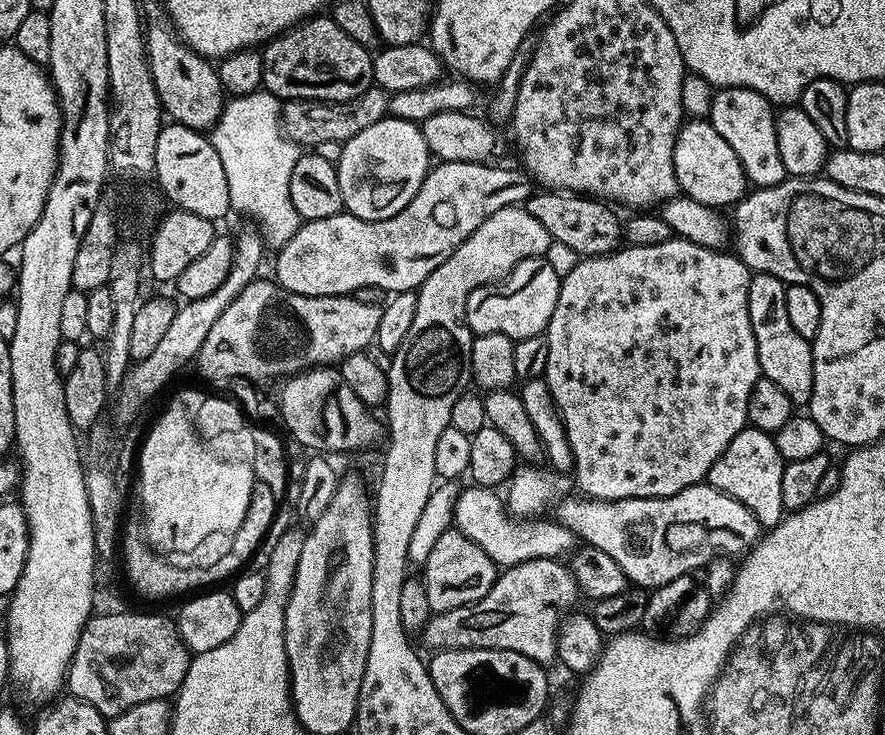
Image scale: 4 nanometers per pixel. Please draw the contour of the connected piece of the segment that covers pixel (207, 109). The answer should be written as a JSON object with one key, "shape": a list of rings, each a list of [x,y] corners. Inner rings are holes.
{"shape":[[[157,8],[146,12],[147,19],[148,16],[152,19],[146,24],[146,51],[160,107],[167,115],[169,112],[177,124],[197,130],[211,129],[220,119],[226,103],[226,93],[213,61],[188,47]]]}

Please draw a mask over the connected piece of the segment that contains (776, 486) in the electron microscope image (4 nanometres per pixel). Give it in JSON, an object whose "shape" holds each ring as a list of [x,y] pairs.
{"shape":[[[746,426],[722,450],[722,454],[710,466],[706,480],[722,494],[746,506],[760,523],[761,529],[767,530],[780,523],[786,515],[782,502],[782,470],[785,460],[778,454],[775,439],[769,433]]]}

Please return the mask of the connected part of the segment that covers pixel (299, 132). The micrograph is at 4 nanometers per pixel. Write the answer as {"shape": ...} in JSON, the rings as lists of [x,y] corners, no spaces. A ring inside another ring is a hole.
{"shape":[[[373,86],[358,98],[343,102],[286,100],[280,106],[280,127],[289,140],[301,146],[315,146],[322,142],[343,144],[345,140],[354,138],[354,134],[362,134],[366,126],[374,126],[374,122],[385,119],[388,97],[389,93],[384,89]]]}

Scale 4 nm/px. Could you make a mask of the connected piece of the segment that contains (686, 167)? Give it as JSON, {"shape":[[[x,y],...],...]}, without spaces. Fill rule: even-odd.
{"shape":[[[704,118],[689,119],[676,135],[674,174],[683,195],[719,210],[743,200],[750,188],[742,162],[738,162],[738,154],[734,154],[730,142],[726,142],[726,138],[722,138],[722,134],[718,134],[712,123]]]}

